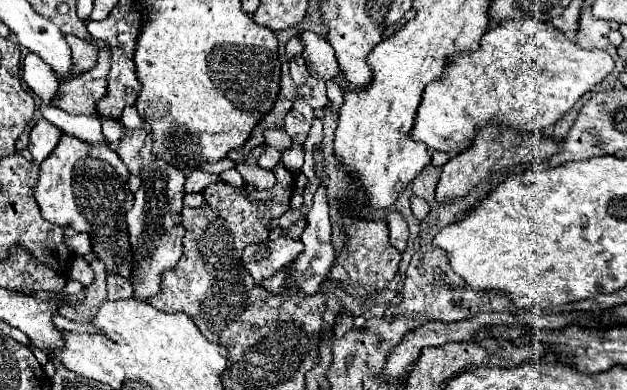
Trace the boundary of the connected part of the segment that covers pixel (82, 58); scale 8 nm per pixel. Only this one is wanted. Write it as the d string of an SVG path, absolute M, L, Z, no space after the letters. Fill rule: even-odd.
M64 35L64 39L72 49L72 71L68 77L82 75L96 67L96 49L92 45L88 45L84 39L76 35Z

